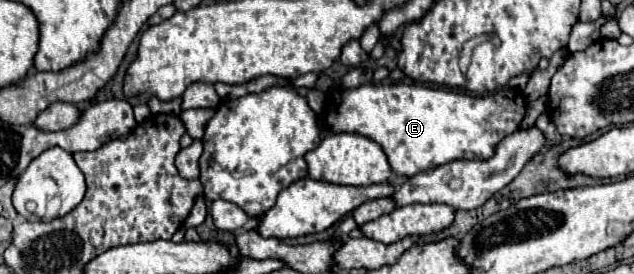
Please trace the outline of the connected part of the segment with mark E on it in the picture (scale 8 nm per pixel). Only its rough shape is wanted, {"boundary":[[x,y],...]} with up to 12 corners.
{"boundary":[[424,85],[332,91],[326,125],[396,175],[490,159],[526,97]]}

